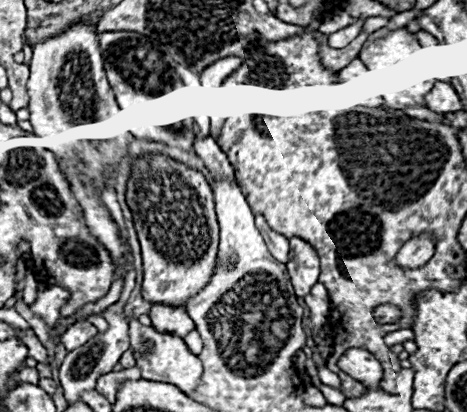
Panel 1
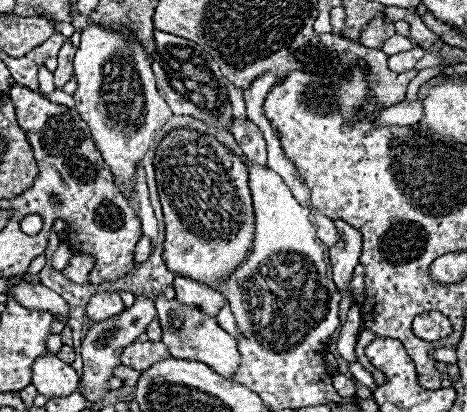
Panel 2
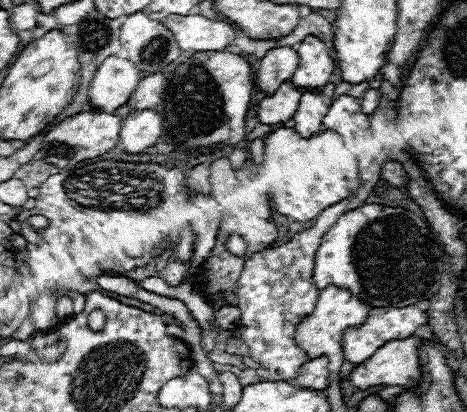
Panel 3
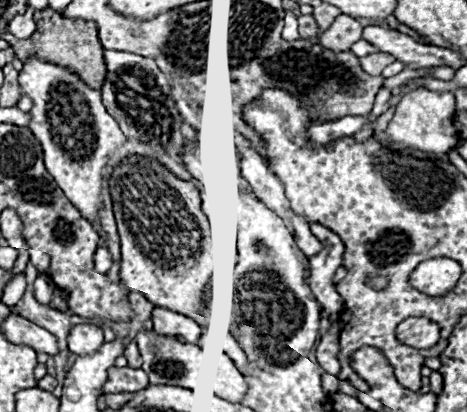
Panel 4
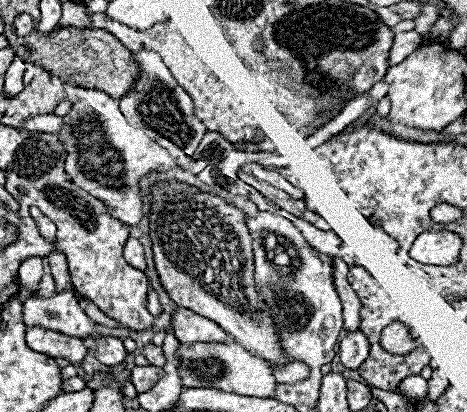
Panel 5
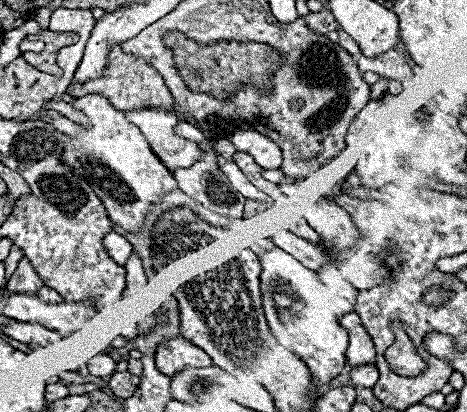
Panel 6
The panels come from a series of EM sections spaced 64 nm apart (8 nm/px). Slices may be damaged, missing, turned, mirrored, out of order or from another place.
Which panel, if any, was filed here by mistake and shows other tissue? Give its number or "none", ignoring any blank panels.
3

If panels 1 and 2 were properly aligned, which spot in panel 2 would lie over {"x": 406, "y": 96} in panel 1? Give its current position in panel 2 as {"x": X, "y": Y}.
{"x": 450, "y": 112}

